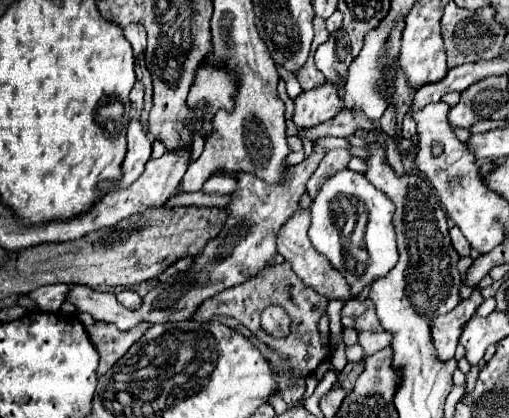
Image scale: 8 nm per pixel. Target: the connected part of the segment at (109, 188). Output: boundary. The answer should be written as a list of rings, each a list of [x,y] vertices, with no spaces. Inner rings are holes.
[[[132,120],[130,122],[126,140],[128,140],[128,150],[126,150],[126,156],[124,156],[124,162],[122,162],[122,180],[118,184],[114,184],[110,180],[98,184],[98,192],[100,194],[110,194],[110,192],[128,188],[128,184],[134,182],[142,174],[144,164],[150,158],[152,142],[146,138],[140,120]]]

